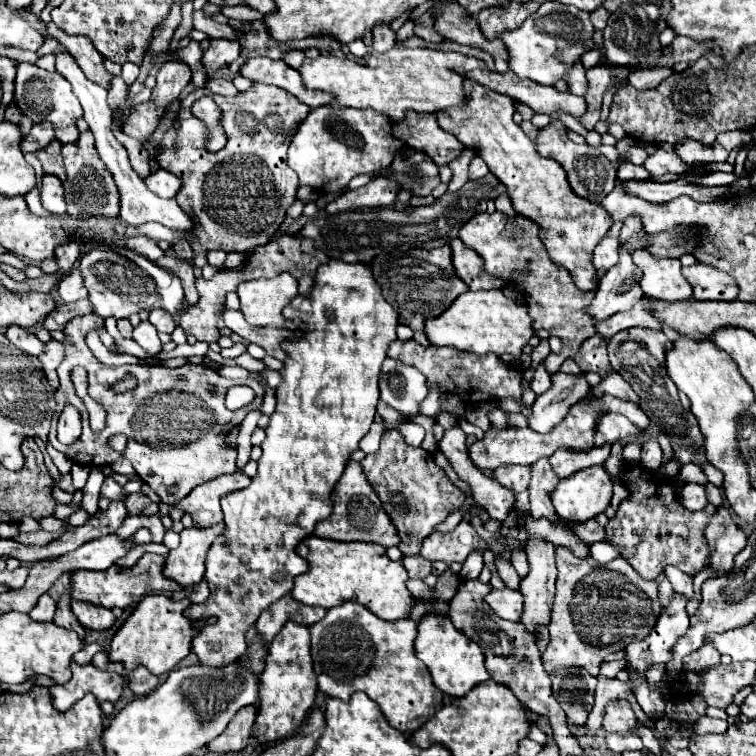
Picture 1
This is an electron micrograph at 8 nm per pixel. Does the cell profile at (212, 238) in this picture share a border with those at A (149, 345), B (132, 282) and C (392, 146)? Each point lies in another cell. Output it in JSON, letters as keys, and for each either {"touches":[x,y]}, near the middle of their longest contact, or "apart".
{"A":"apart","B":"apart","C":{"touches":[288,147]}}

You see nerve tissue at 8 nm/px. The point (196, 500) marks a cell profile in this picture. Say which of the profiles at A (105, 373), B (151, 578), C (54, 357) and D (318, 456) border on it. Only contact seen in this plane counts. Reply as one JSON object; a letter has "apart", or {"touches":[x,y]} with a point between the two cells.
{"A":{"touches":[202,483]},"B":"apart","C":"apart","D":{"touches":[227,494]}}

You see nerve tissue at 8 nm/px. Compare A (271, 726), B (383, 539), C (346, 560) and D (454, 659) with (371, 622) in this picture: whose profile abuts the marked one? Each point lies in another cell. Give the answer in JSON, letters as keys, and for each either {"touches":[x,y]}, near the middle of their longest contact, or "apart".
{"A":{"touches":[312,658]},"B":"apart","C":{"touches":[369,609]},"D":{"touches":[424,663]}}

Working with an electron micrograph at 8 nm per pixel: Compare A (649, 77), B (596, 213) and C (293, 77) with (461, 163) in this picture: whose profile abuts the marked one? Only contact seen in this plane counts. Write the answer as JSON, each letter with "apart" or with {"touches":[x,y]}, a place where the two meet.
{"A":"apart","B":{"touches":[472,148]},"C":"apart"}

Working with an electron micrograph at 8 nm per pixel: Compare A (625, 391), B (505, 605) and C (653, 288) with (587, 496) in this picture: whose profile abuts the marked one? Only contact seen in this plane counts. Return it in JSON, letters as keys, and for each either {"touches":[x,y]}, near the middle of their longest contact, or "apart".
{"A":"apart","B":"apart","C":"apart"}

